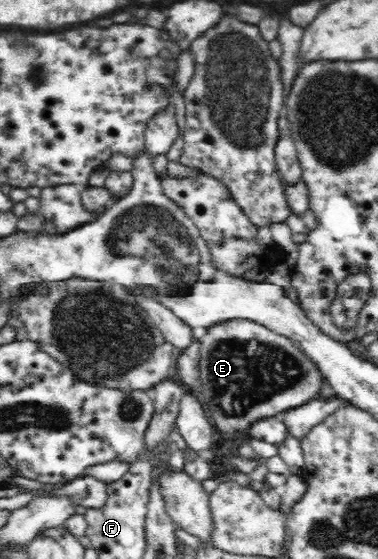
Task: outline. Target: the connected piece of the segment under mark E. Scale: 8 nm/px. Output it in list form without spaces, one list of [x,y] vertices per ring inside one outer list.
[[[234,319],[211,326],[200,339],[199,352],[202,390],[198,399],[212,416],[218,441],[242,440],[254,422],[310,402],[316,398],[322,385],[326,384],[315,362],[304,351],[298,350],[291,338],[254,321]]]

